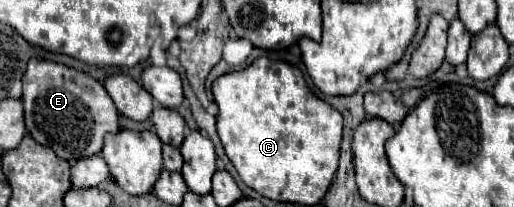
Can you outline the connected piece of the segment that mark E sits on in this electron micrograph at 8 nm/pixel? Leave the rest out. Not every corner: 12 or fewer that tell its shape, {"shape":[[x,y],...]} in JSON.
{"shape":[[31,58],[27,132],[67,162],[103,148],[119,112],[85,72]]}

